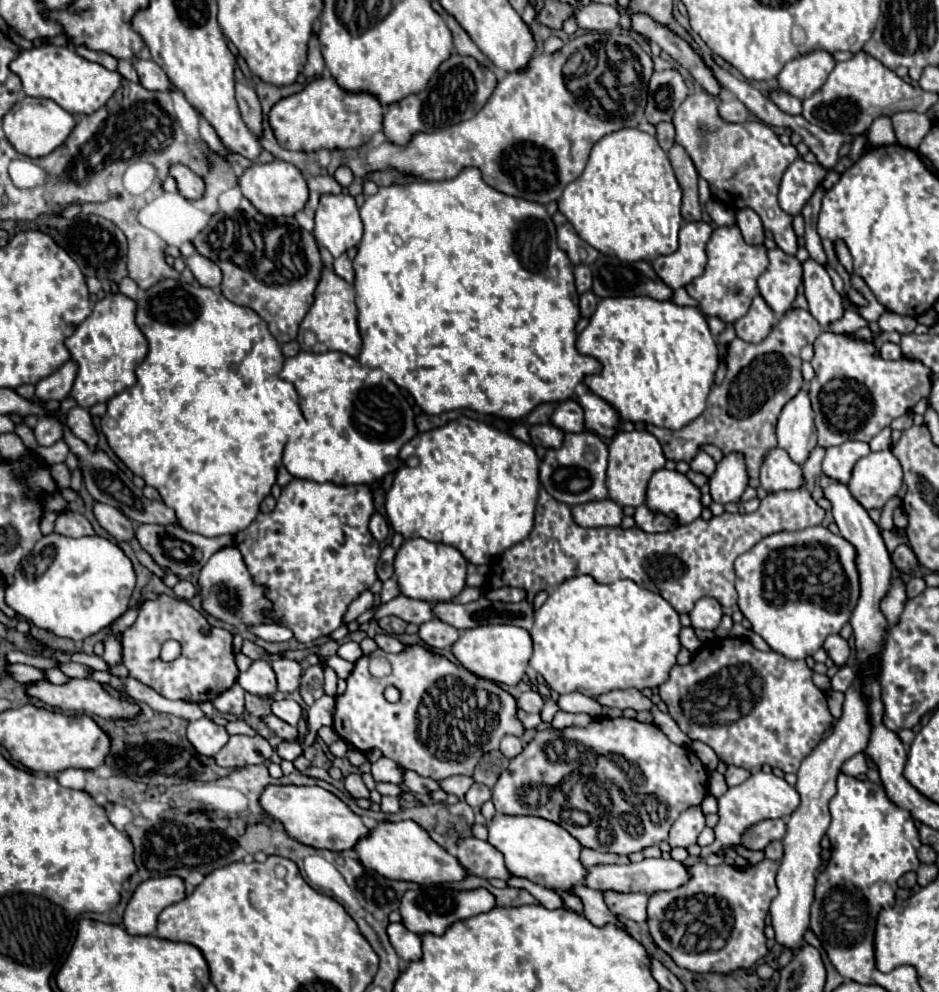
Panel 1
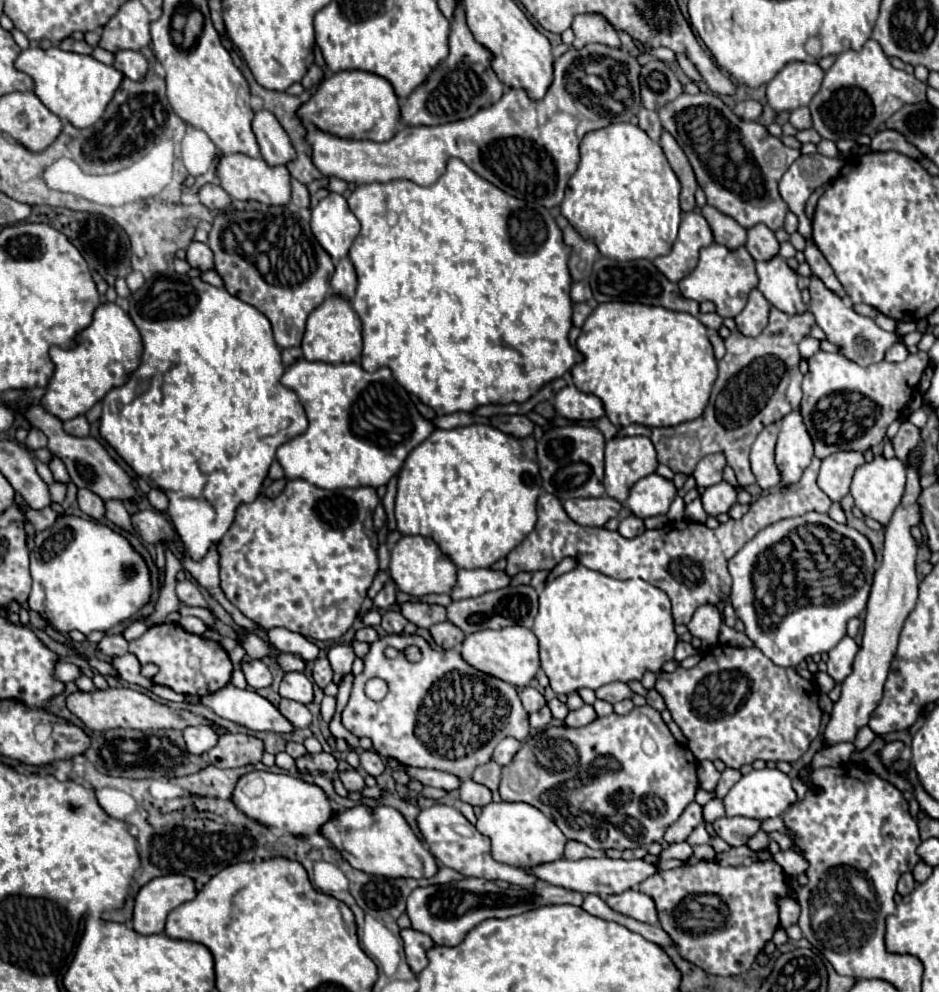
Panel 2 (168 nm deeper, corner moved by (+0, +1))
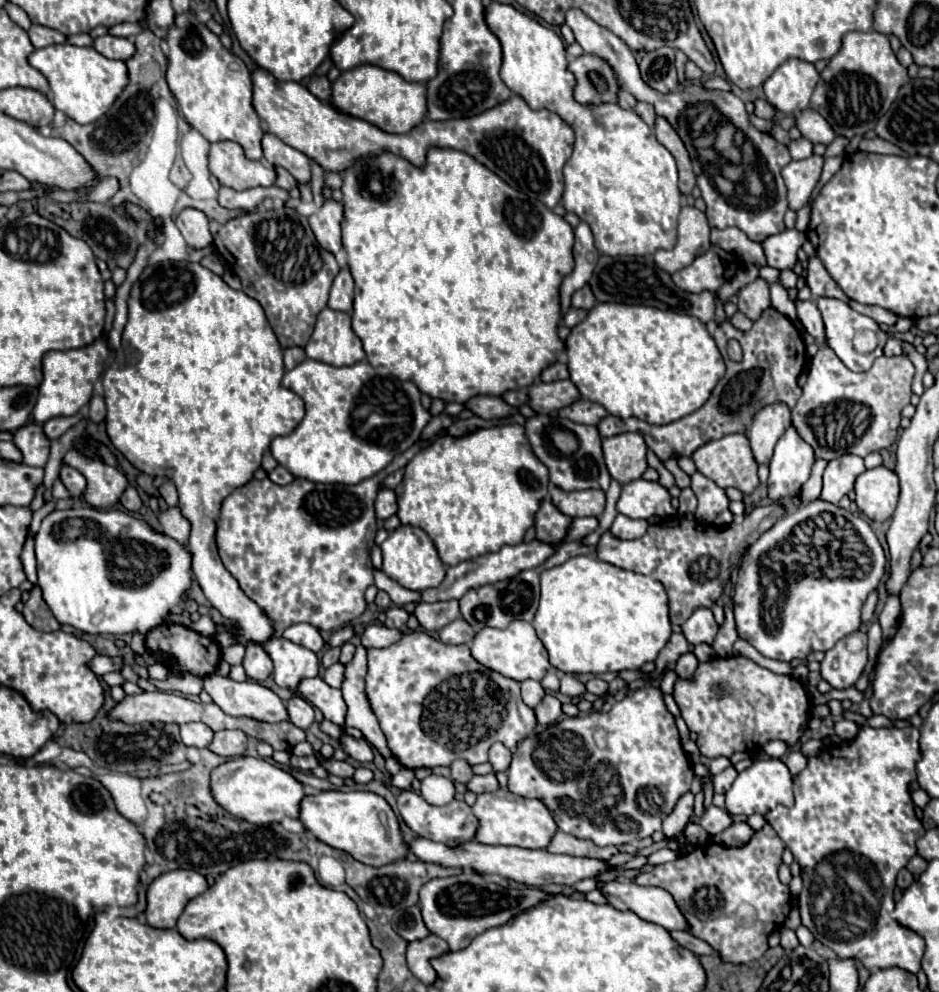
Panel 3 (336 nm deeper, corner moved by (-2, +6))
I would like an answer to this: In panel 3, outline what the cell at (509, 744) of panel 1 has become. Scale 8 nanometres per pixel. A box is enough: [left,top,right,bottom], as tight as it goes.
[488,743,512,773]

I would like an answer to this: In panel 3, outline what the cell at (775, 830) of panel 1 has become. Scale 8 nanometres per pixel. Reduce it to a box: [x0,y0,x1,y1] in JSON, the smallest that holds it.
[702,805,732,837]

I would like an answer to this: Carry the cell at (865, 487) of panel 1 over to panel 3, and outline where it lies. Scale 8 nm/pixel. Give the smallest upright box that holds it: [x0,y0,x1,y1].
[854,465,900,521]

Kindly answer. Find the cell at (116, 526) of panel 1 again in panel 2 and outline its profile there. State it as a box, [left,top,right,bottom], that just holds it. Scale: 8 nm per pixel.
[78,490,104,520]

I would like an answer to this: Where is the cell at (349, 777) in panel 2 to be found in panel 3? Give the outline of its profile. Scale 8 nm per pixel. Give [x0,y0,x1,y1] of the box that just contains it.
[322,761,356,779]

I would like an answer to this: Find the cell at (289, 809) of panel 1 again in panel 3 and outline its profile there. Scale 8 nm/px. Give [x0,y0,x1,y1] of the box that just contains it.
[212,757,306,825]

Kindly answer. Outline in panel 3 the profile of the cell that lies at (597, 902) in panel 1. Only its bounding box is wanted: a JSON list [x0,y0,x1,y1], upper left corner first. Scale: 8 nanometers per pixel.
[398,791,478,847]

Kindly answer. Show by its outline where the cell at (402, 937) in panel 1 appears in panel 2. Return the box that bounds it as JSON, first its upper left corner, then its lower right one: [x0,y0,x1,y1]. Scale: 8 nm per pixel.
[402,930,434,976]

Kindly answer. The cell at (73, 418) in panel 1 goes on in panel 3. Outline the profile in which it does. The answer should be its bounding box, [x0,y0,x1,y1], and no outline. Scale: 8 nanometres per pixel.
[44,413,84,439]

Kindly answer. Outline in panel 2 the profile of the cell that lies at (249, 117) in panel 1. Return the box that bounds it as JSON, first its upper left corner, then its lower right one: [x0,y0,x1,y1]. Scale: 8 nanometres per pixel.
[252,110,296,166]

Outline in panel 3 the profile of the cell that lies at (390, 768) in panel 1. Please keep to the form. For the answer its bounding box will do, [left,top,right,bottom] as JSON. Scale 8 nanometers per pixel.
[344,735,374,763]

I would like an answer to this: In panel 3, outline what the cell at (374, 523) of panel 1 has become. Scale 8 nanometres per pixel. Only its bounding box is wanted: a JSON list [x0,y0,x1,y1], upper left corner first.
[376,489,398,519]

